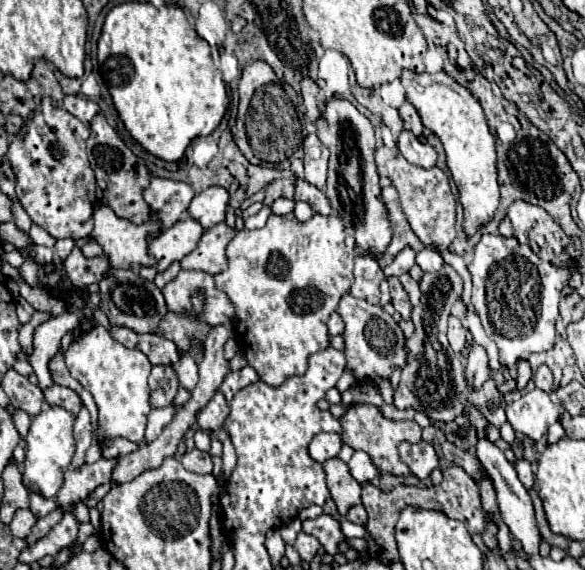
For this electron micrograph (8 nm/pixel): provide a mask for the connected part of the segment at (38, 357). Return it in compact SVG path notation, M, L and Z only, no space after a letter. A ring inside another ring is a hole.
M93 293L87 301L87 305L79 311L65 311L59 317L51 317L49 321L41 323L35 333L33 333L33 353L29 357L29 363L39 379L39 389L47 389L53 385L51 373L49 373L49 361L57 355L59 347L61 347L61 339L65 333L73 331L75 327L79 327L81 323L85 323L85 319L91 319L93 313L101 307L101 297L97 293Z

